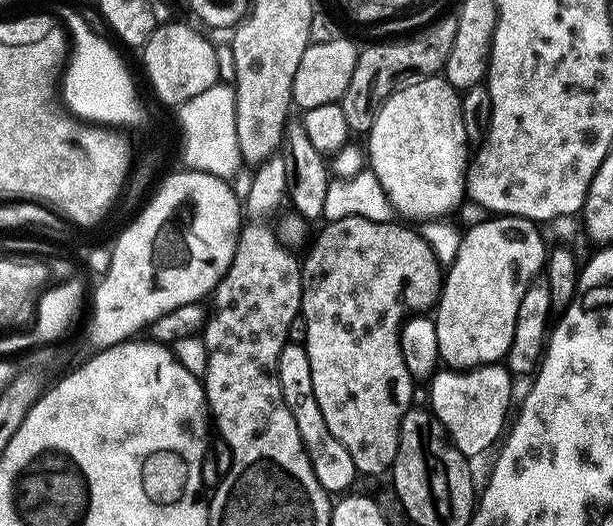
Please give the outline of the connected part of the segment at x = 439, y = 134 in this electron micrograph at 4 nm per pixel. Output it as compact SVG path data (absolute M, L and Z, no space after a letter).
M443 75L431 76L425 80L416 80L412 84L405 84L396 89L392 93L384 105L378 110L376 121L371 132L367 133L366 140L366 160L370 165L370 171L378 178L378 182L382 186L382 190L388 196L393 207L400 213L412 214L420 219L420 222L427 222L433 218L447 217L447 212L452 212L460 204L460 199L463 201L466 196L466 173L468 171L468 162L470 159L470 144L469 138L464 129L462 122L462 106L460 105L461 93L449 80L445 80Z

